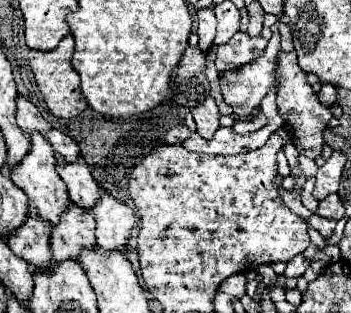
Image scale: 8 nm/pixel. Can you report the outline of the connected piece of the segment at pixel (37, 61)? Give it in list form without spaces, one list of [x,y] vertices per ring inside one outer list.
[[[69,34],[51,52],[39,52],[39,50],[29,52],[29,66],[35,74],[43,100],[51,113],[58,118],[74,118],[87,109],[87,102],[79,90],[79,82],[81,82],[79,74],[77,74],[77,70],[73,70],[73,64],[71,64],[73,50],[75,50],[75,42],[73,42],[73,36]]]

